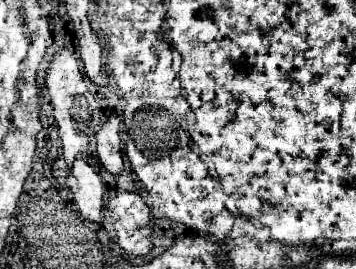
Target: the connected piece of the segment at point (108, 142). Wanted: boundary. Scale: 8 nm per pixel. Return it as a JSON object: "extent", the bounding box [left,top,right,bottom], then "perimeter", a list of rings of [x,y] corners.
{"extent":[96,114,122,176],"perimeter":[[[114,114],[106,120],[106,124],[96,134],[98,144],[98,158],[104,166],[104,170],[112,176],[118,176],[122,172],[122,140],[120,140],[120,118]]]}

